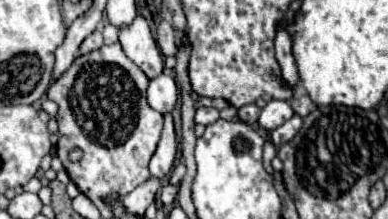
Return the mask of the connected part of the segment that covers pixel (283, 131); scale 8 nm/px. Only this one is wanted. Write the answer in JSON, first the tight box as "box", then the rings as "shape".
{"box":[271,114,303,146],"shape":[[[293,114],[291,120],[283,122],[279,128],[275,128],[275,130],[271,132],[271,140],[273,140],[273,144],[275,144],[275,146],[281,146],[281,144],[289,142],[289,140],[299,132],[301,124],[303,124],[303,118],[301,118],[299,114]]]}

